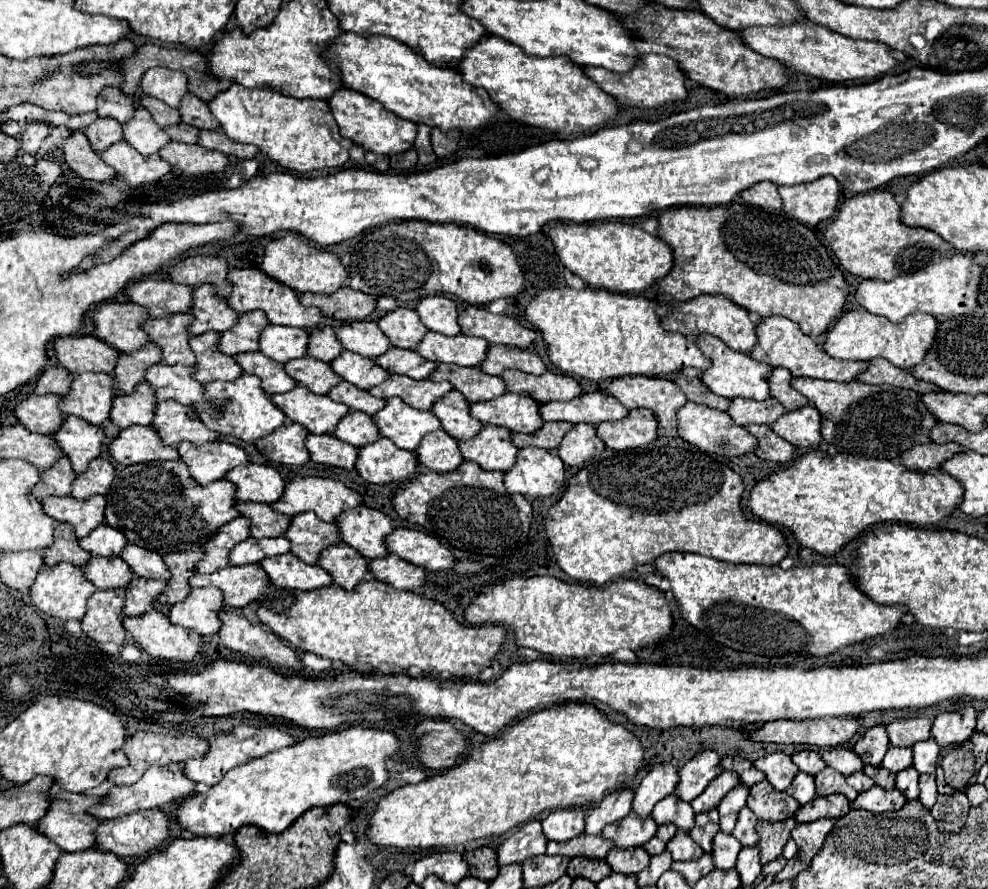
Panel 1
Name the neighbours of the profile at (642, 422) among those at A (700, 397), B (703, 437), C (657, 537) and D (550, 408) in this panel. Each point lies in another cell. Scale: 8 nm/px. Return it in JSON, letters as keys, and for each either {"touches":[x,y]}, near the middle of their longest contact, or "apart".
{"A":"apart","B":"apart","C":{"touches":[635,447]},"D":{"touches":[613,420]}}

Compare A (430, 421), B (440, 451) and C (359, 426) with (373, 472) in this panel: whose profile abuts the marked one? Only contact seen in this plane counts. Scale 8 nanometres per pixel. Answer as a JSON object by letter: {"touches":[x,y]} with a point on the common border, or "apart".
{"A":{"touches":[396,444]},"B":{"touches":[417,456]},"C":{"touches":[370,443]}}

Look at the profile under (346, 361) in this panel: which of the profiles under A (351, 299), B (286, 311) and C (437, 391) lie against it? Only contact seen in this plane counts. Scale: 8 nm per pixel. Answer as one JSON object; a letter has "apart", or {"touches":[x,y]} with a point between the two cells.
{"A":"apart","B":"apart","C":{"touches":[380,383]}}

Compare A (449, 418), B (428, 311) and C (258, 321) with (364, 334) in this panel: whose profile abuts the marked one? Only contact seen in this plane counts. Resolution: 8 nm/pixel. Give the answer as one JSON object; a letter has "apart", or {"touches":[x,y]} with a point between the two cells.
{"A":"apart","B":"apart","C":"apart"}

